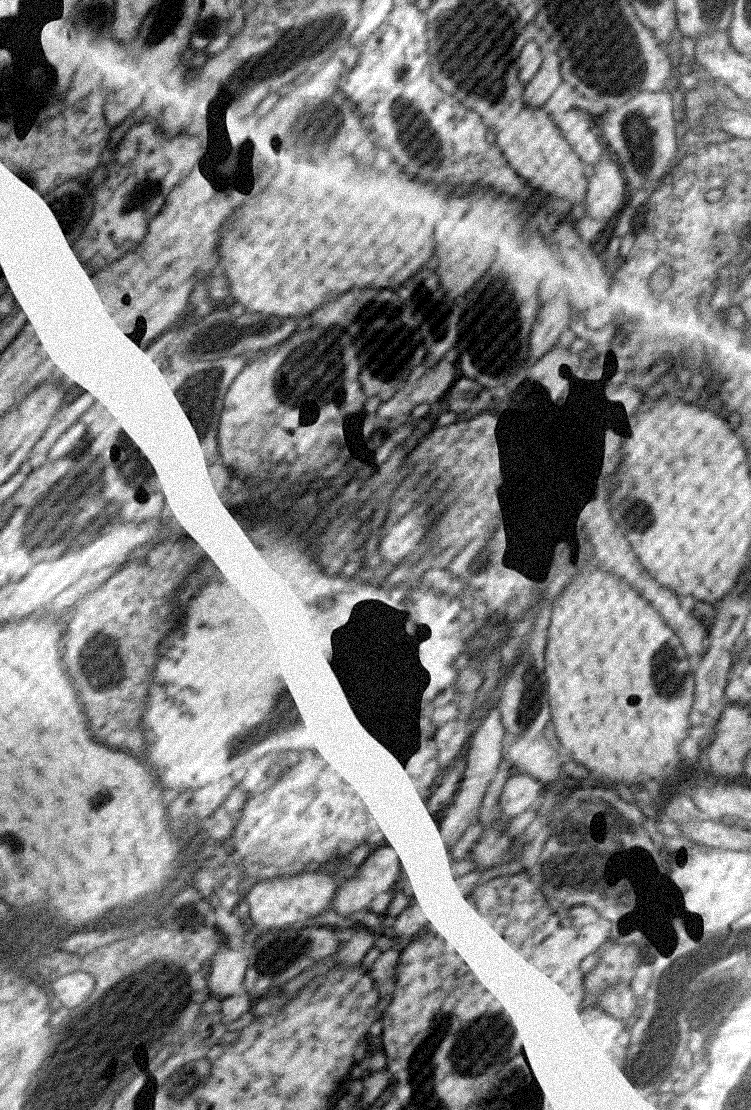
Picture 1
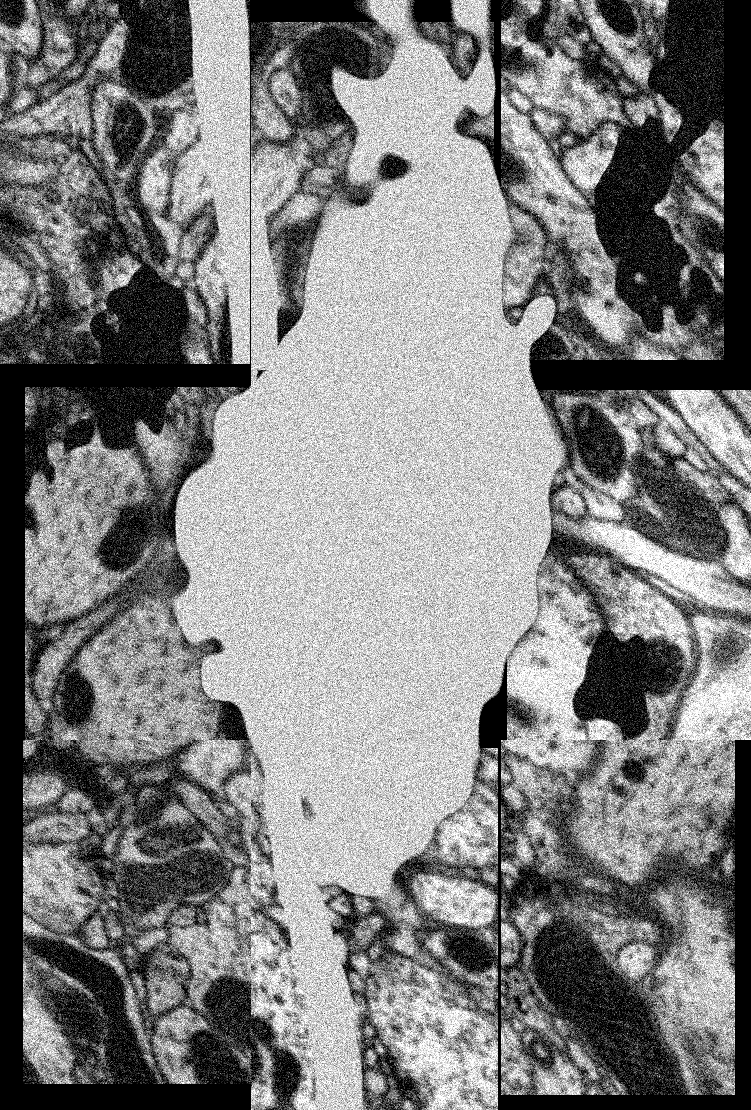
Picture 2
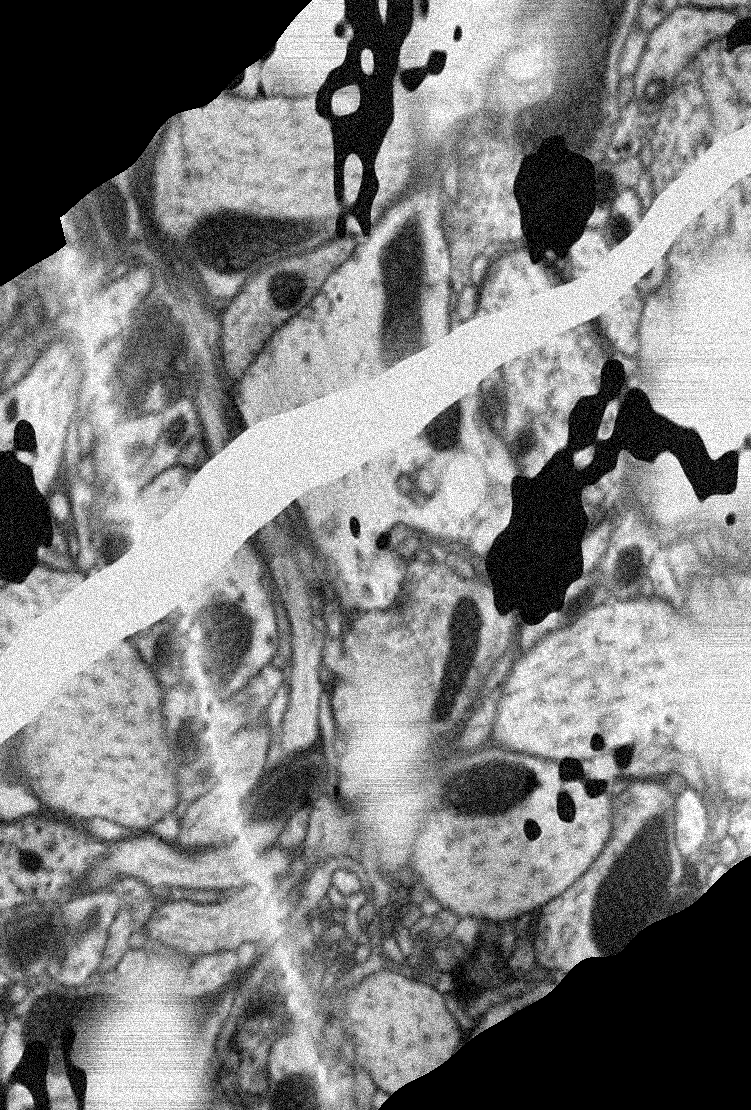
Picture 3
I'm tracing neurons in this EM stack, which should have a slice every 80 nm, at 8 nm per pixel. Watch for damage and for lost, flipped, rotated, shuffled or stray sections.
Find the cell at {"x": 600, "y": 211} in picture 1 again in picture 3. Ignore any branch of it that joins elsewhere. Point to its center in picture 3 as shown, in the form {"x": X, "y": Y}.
{"x": 207, "y": 975}

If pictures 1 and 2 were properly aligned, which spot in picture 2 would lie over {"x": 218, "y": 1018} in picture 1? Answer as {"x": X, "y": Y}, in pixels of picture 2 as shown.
{"x": 511, "y": 994}

